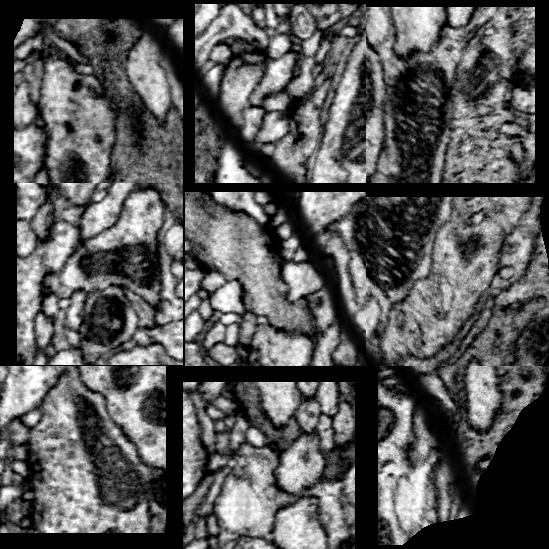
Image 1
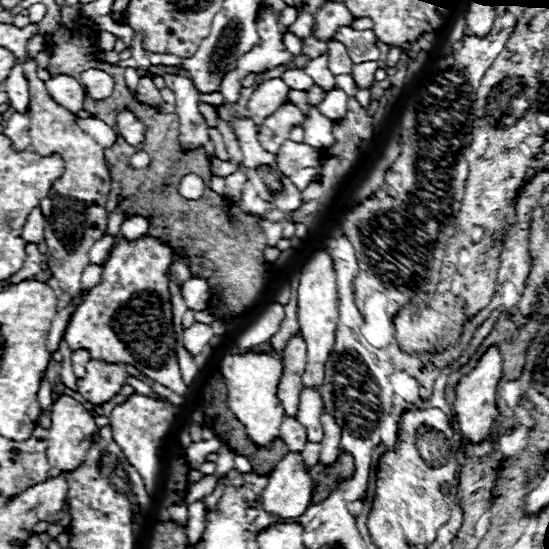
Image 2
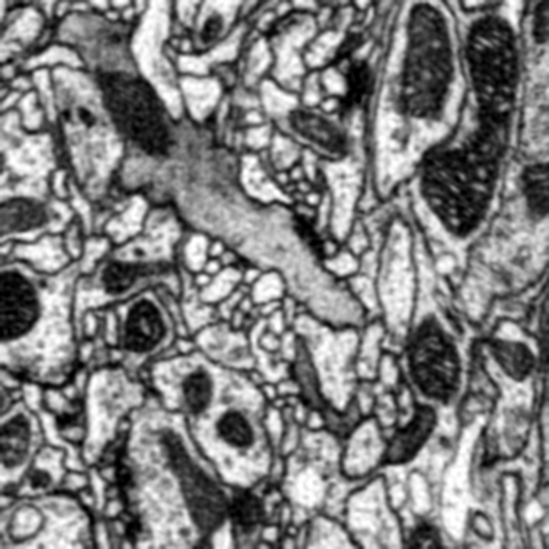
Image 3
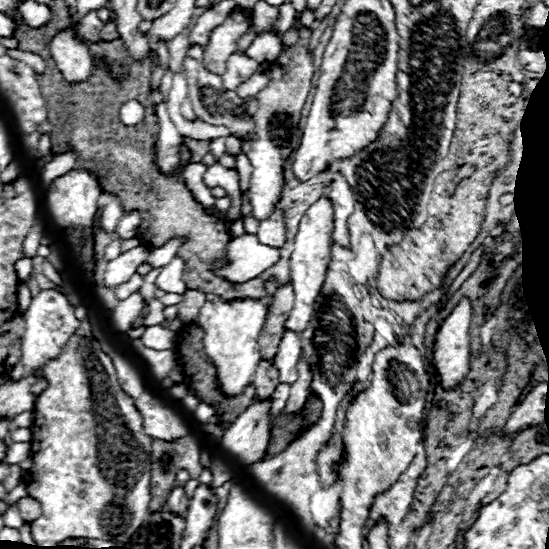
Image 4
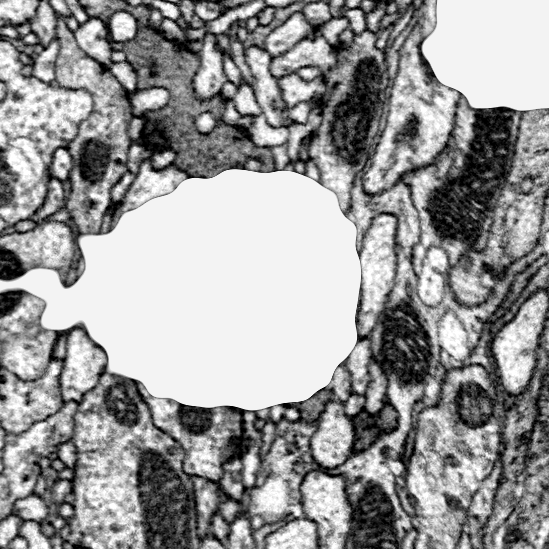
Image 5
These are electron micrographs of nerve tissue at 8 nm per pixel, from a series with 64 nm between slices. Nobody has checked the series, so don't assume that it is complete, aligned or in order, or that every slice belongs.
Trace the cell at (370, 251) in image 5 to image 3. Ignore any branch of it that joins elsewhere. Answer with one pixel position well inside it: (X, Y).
(397, 285)

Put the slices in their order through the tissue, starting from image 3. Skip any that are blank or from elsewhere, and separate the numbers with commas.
3, 1, 4, 2, 5

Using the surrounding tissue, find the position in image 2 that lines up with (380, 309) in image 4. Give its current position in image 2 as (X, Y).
(402, 371)

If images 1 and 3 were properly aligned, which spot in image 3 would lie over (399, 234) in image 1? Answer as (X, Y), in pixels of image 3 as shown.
(470, 174)

